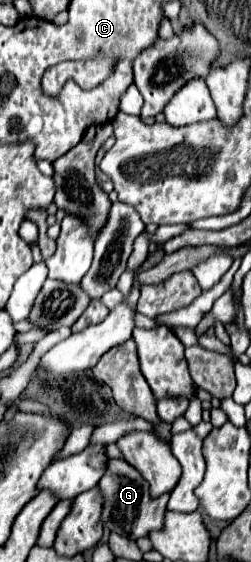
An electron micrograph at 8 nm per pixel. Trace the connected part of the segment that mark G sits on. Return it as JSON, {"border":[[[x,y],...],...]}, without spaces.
{"border":[[[109,460],[107,472],[99,480],[99,488],[101,488],[101,494],[105,498],[101,520],[105,522],[105,526],[111,532],[117,532],[117,534],[127,536],[131,540],[137,540],[141,536],[149,536],[153,530],[161,530],[163,528],[169,494],[163,494],[161,498],[153,500],[149,496],[149,484],[125,460]]]}

